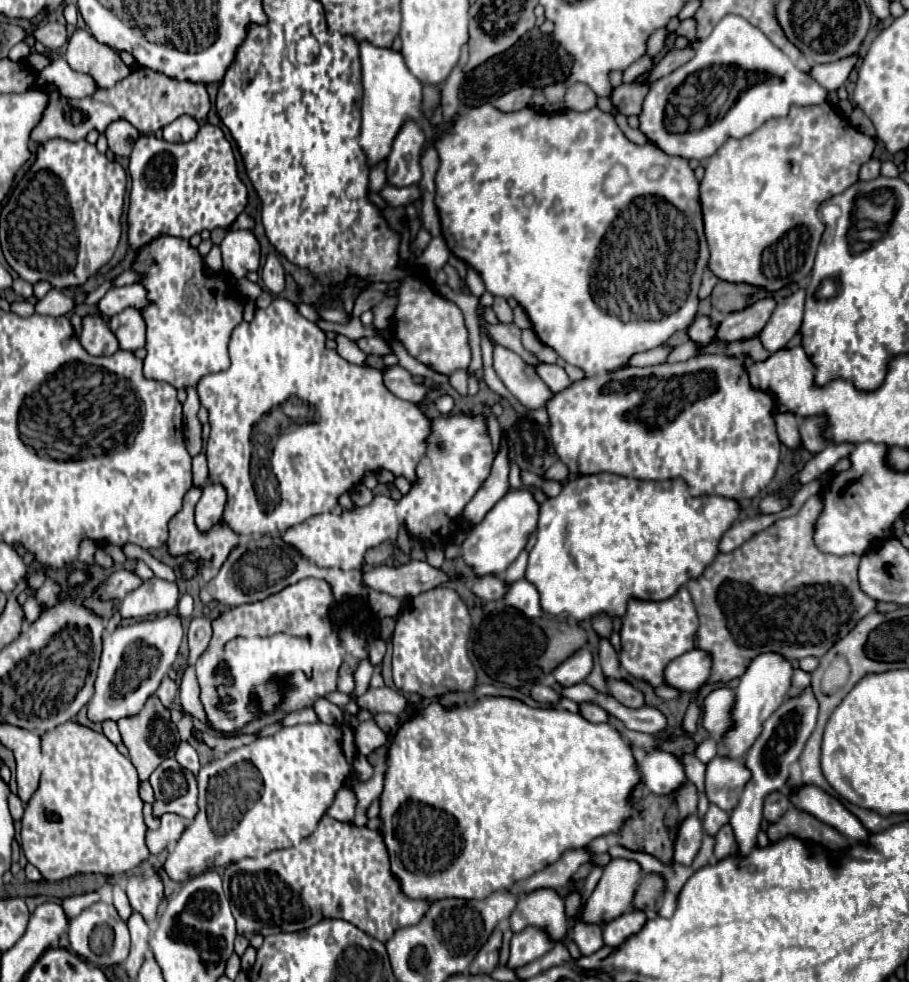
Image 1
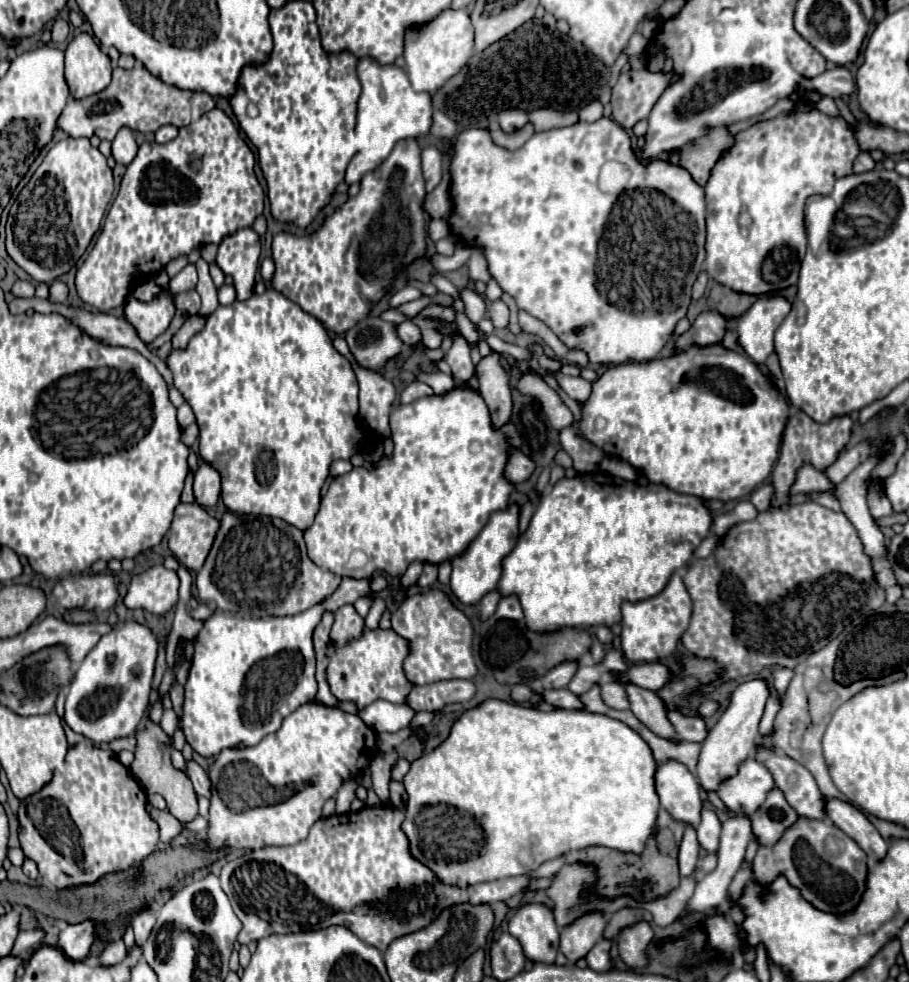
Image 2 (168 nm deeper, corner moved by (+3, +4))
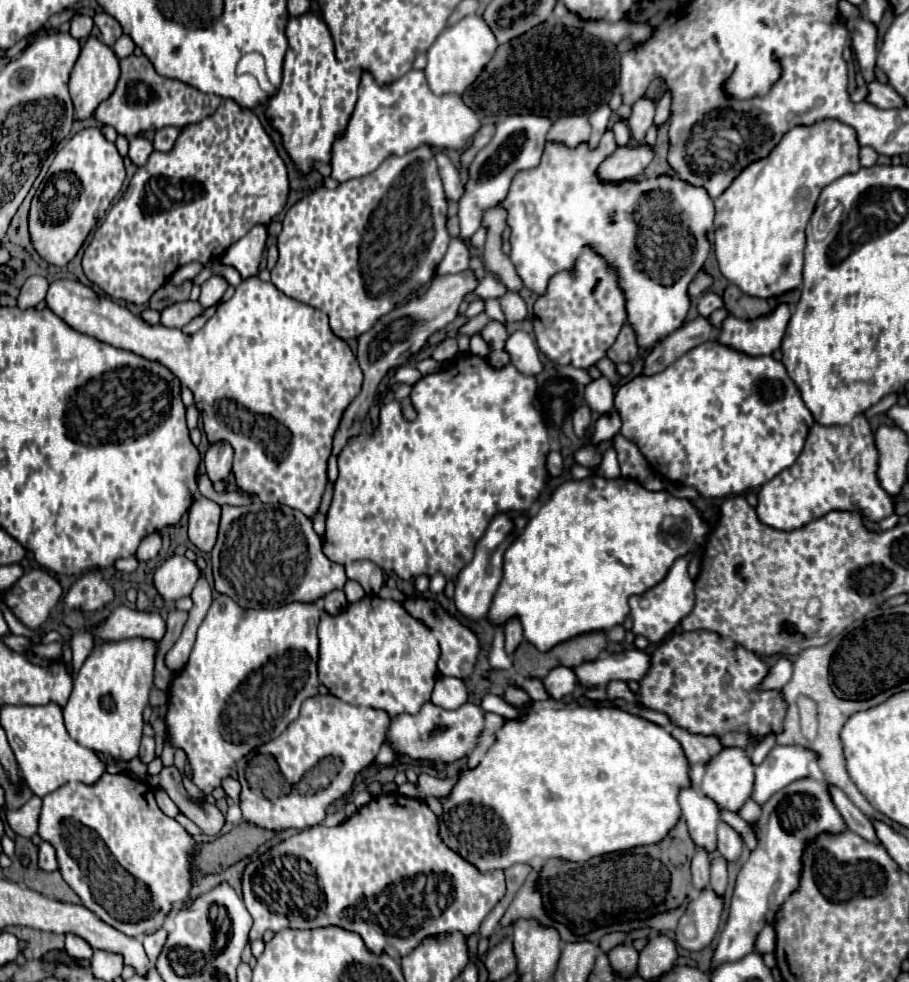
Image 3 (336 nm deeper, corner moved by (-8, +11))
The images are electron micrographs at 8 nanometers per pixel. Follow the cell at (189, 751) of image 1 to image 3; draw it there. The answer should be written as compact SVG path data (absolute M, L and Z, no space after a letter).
M226 778L224 784L222 784L222 788L226 790L226 794L228 794L234 802L238 802L238 798L240 798L240 782L238 782L238 780Z

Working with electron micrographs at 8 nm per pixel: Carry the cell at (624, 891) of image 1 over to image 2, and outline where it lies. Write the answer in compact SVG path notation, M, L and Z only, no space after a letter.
M601 911L585 913L573 923L561 927L561 951L563 955L575 963L585 957L585 953L603 937L605 931L605 915Z

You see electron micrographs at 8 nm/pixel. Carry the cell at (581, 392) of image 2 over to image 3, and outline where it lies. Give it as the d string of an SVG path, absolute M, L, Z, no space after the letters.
M604 376L586 386L584 398L586 398L588 406L592 408L592 412L596 412L598 416L614 410L614 388L608 382L608 378L604 378Z

